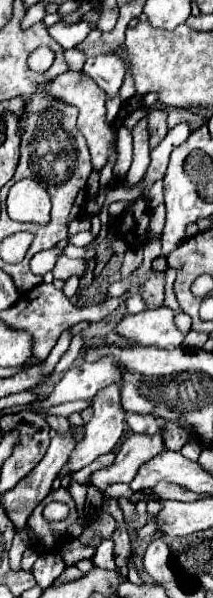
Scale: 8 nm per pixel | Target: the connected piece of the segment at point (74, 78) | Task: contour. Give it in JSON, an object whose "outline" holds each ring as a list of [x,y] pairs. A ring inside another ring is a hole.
{"outline":[[[68,71],[68,73],[56,77],[46,89],[48,89],[50,95],[54,95],[58,99],[64,99],[66,103],[78,107],[77,127],[86,137],[88,147],[90,147],[90,155],[92,155],[92,165],[100,173],[102,167],[108,163],[108,157],[112,155],[114,145],[116,145],[116,129],[106,121],[106,105],[104,105],[106,103],[106,93],[104,93],[104,89],[100,89],[84,71],[82,73]]]}

